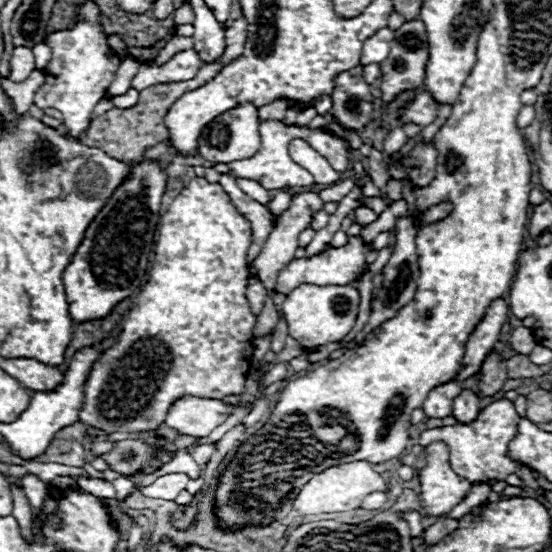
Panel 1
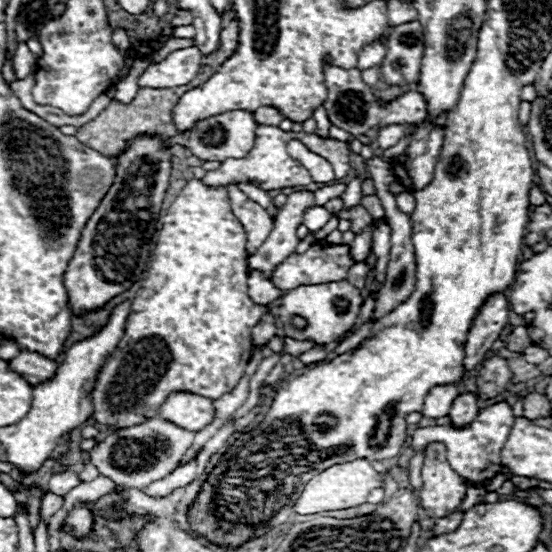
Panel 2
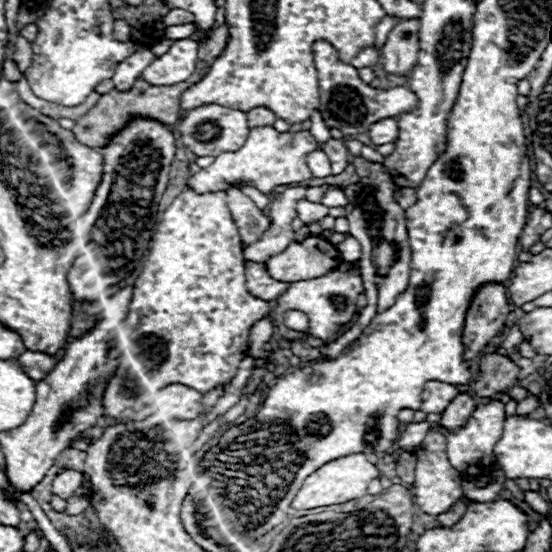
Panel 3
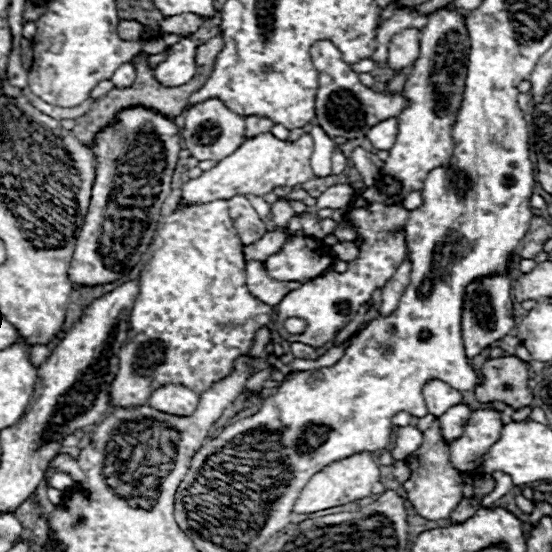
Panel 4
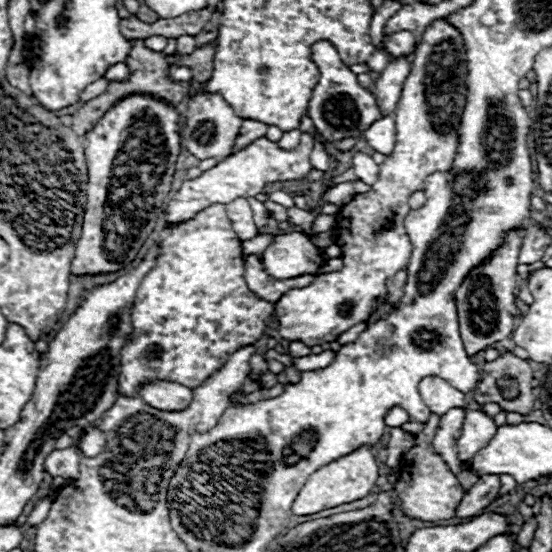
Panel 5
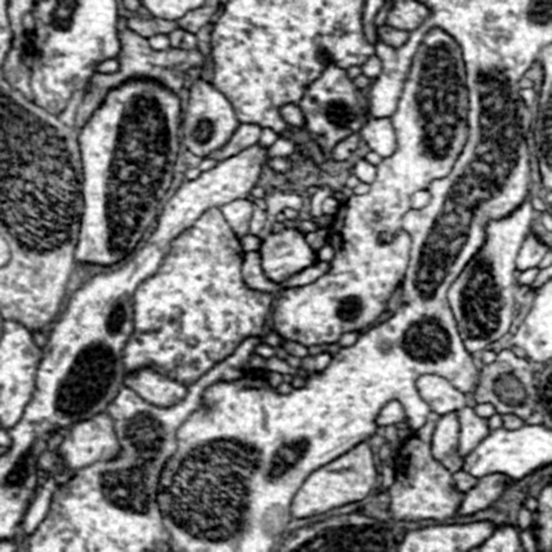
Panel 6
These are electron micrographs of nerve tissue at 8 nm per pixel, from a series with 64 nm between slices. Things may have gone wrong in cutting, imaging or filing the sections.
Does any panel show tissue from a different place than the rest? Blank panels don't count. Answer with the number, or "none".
none

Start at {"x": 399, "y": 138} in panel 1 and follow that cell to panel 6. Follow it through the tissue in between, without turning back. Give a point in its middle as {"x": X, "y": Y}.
{"x": 379, "y": 134}

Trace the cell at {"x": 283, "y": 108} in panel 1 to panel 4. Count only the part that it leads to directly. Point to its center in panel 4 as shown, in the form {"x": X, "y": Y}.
{"x": 254, "y": 124}

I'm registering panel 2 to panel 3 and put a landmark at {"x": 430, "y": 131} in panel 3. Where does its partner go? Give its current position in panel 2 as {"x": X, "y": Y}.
{"x": 432, "y": 135}

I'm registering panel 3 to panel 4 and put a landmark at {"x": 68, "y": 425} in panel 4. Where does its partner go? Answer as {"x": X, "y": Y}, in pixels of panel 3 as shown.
{"x": 70, "y": 429}

